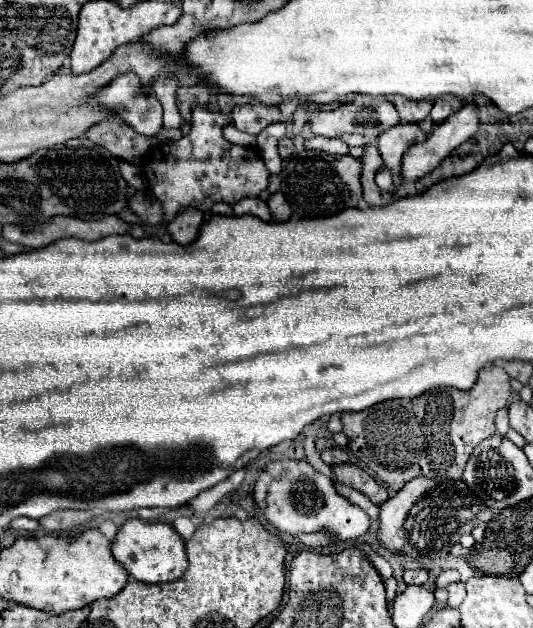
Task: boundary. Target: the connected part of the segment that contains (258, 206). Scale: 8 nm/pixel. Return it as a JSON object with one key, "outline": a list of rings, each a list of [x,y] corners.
{"outline":[[[244,198],[238,204],[234,204],[234,212],[236,212],[236,216],[252,214],[252,216],[258,216],[260,220],[264,220],[264,222],[272,220],[272,212],[270,212],[266,200],[262,200],[262,198]]]}

